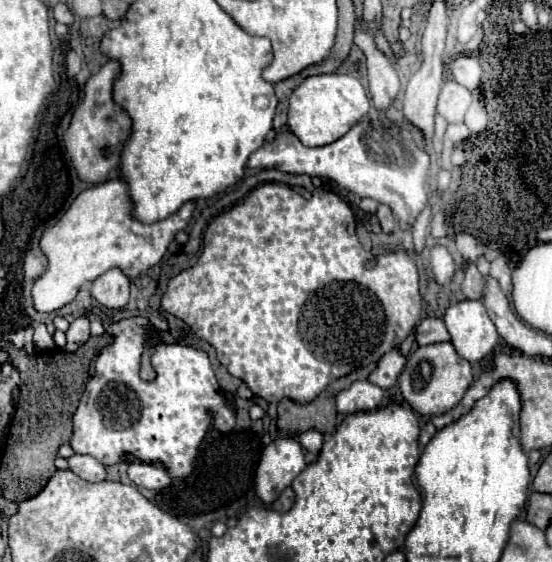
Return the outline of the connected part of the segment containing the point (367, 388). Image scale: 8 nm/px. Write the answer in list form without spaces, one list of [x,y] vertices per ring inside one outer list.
[[[357,380],[347,390],[337,394],[337,410],[343,414],[353,414],[359,410],[375,410],[383,402],[383,390],[369,382]]]

